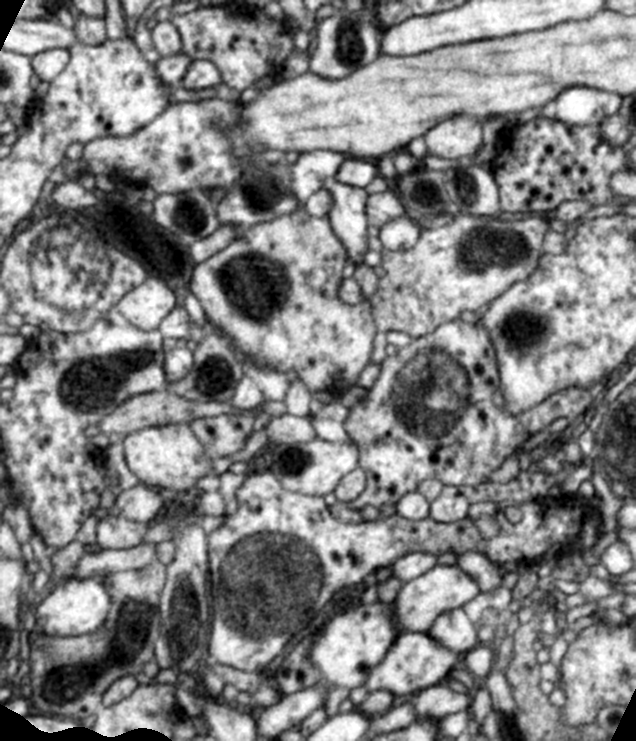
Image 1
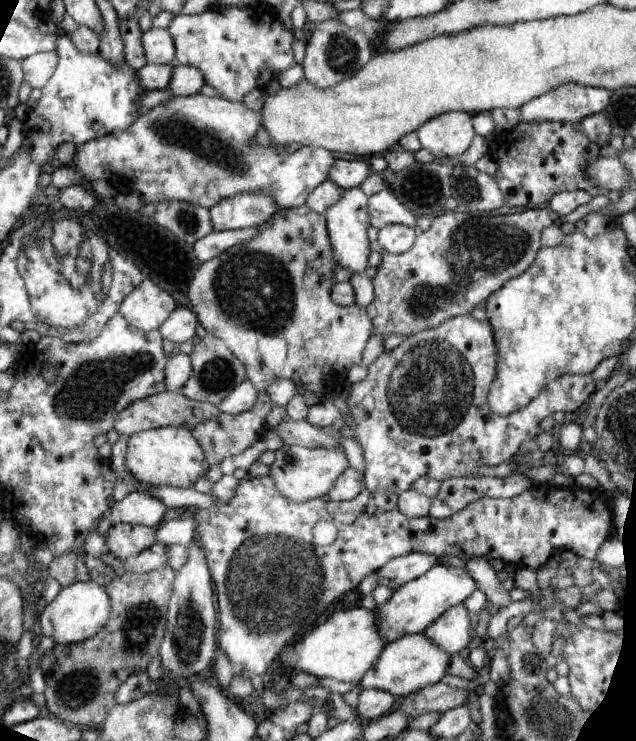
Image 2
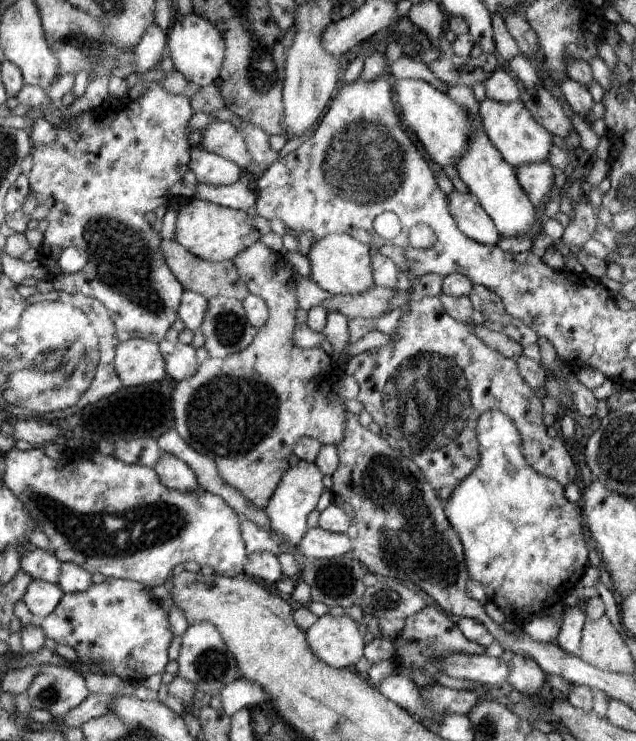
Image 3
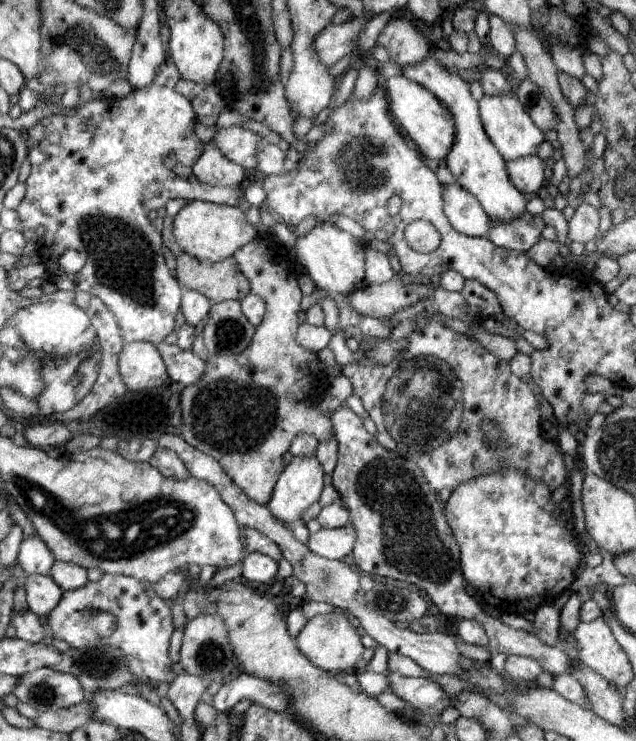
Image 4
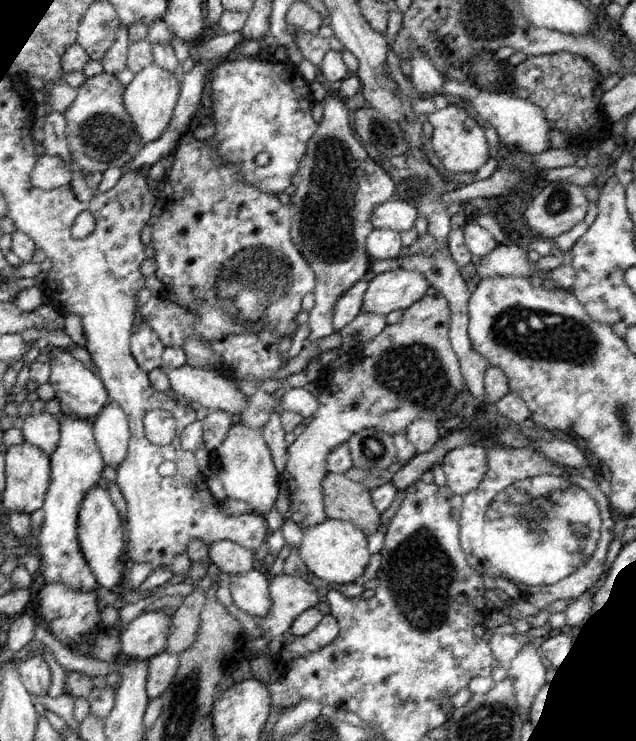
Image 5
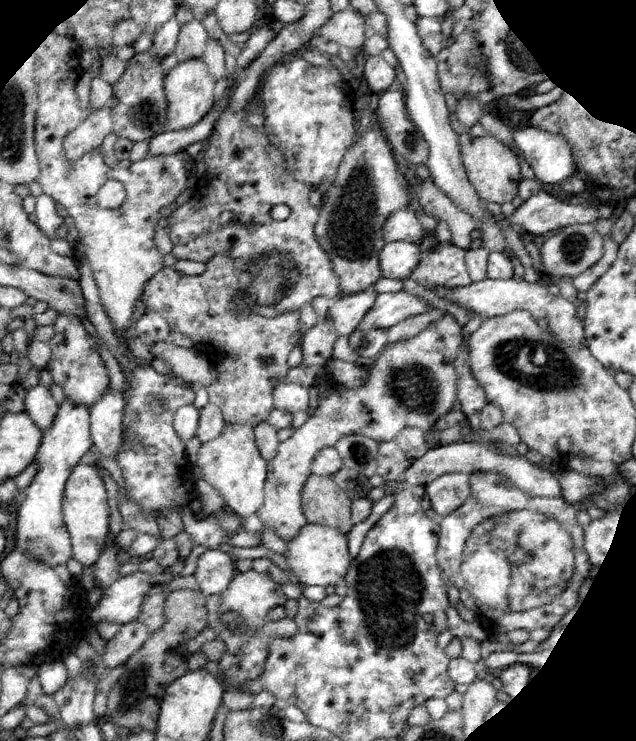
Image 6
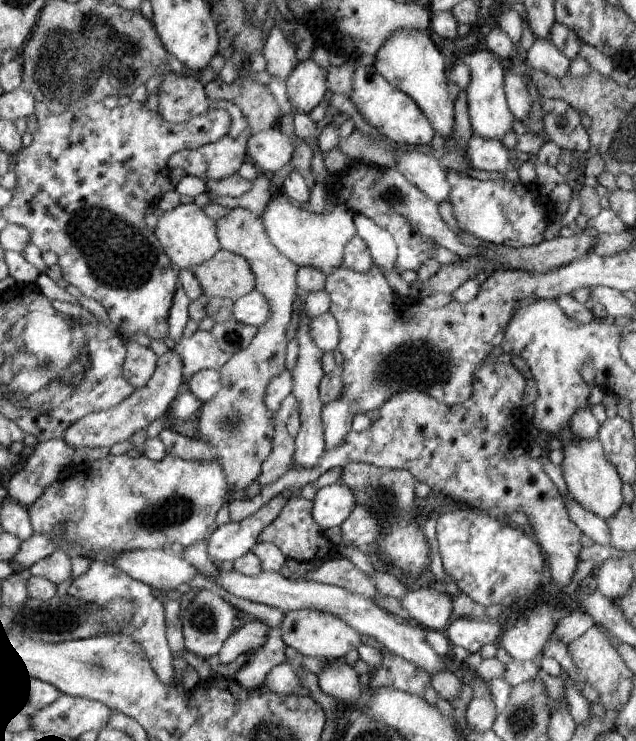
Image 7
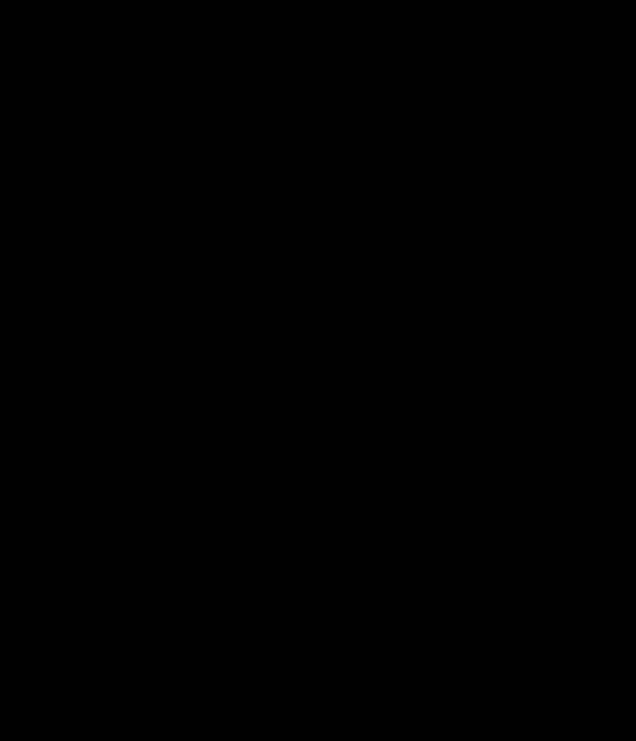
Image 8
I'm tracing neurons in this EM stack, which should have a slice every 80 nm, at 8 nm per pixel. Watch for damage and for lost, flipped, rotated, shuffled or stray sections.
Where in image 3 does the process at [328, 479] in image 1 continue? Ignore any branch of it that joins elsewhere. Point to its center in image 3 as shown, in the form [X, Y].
[341, 264]

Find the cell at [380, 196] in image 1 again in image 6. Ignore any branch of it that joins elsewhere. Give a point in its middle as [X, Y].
[402, 225]

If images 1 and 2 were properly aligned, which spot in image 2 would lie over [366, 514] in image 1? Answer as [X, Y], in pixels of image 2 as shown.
[369, 513]

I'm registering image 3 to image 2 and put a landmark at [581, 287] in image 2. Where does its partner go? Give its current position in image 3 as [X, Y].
[524, 555]

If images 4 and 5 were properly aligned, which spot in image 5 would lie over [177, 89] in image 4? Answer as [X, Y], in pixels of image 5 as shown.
[282, 683]

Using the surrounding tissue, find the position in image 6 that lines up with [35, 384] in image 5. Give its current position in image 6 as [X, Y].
[36, 343]

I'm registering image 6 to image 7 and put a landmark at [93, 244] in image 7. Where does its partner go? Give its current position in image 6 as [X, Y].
[403, 614]

